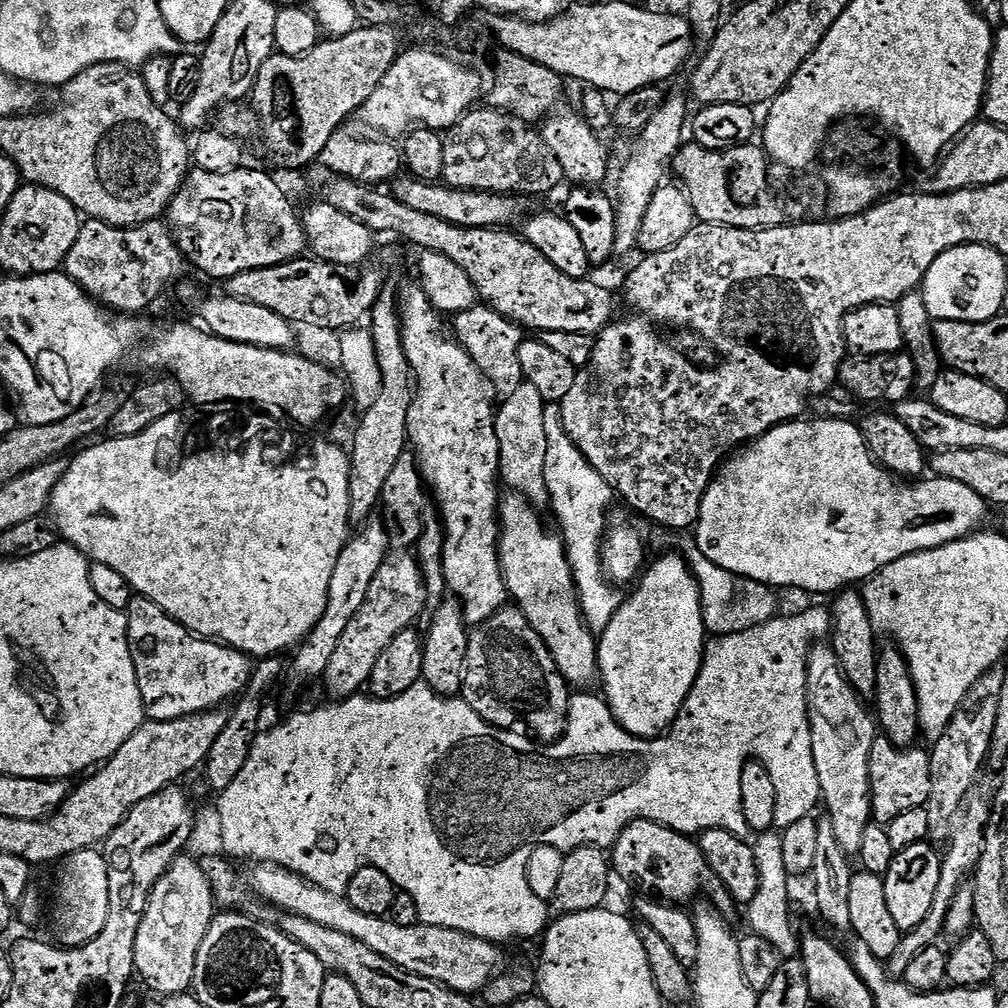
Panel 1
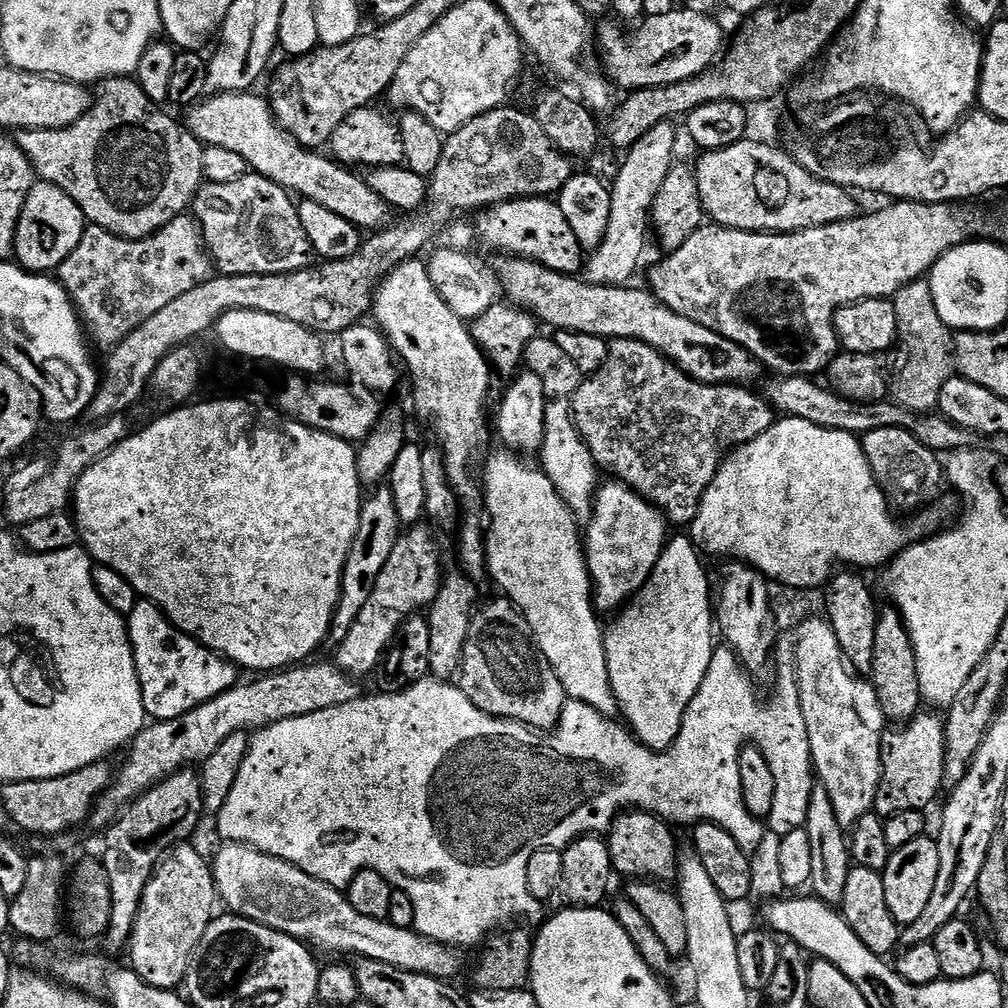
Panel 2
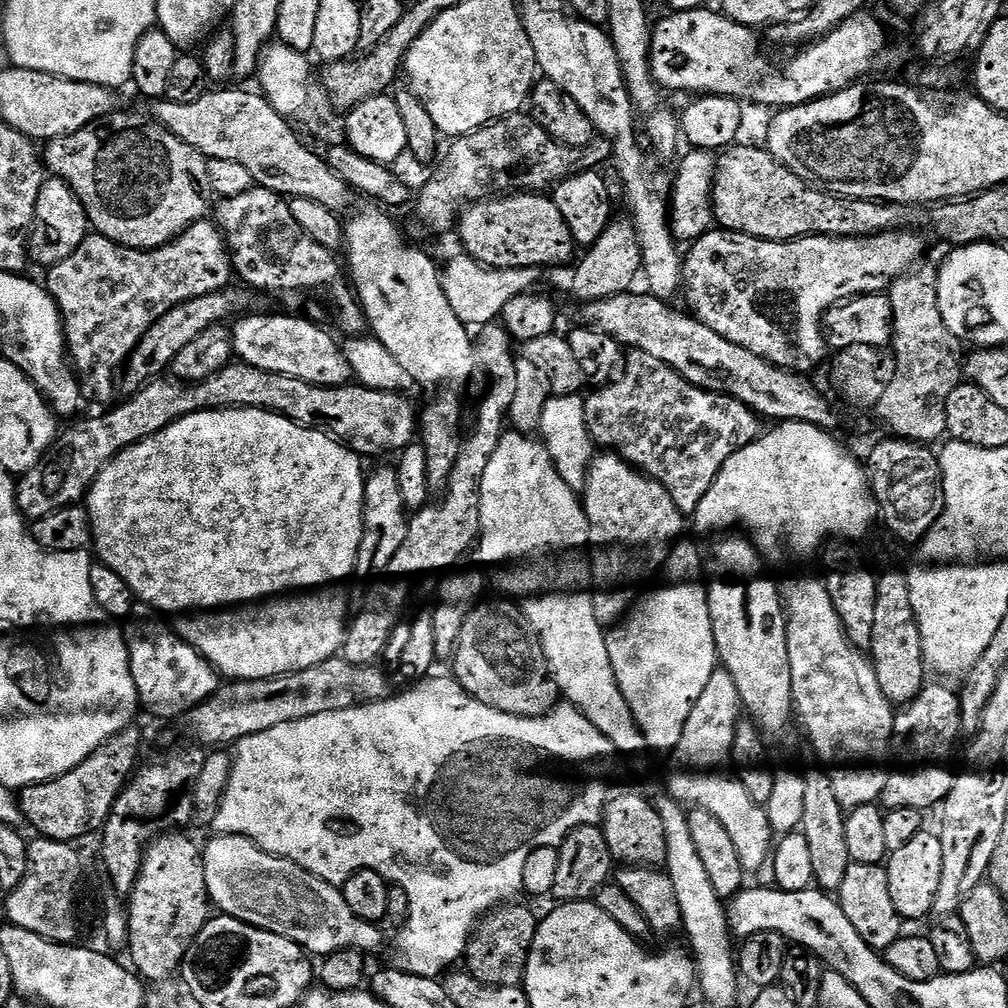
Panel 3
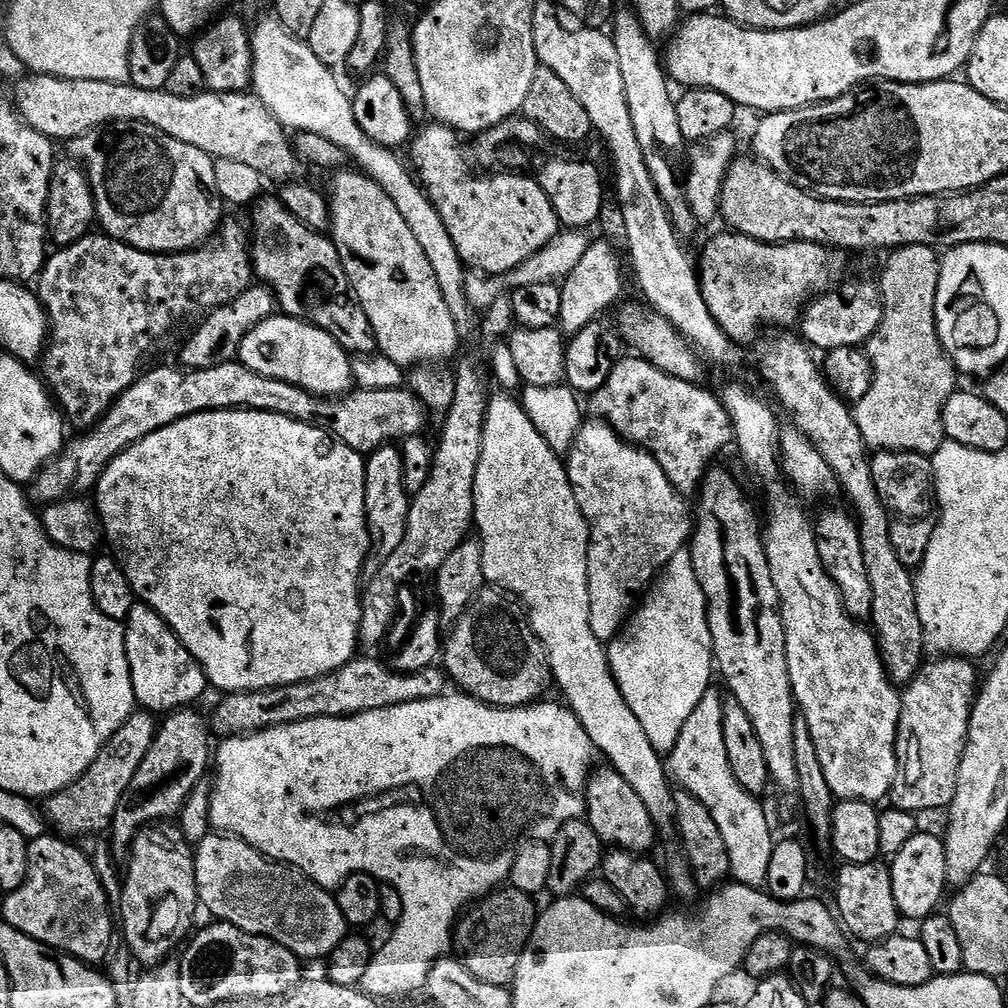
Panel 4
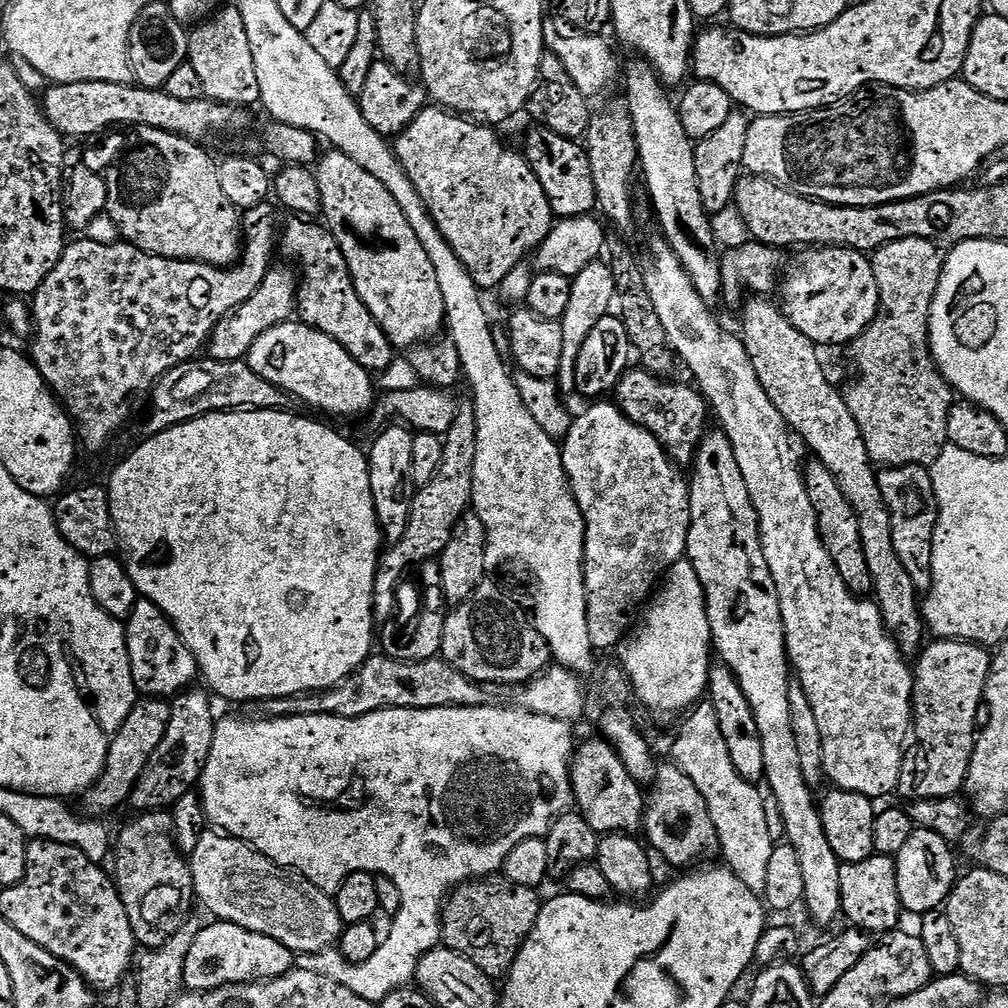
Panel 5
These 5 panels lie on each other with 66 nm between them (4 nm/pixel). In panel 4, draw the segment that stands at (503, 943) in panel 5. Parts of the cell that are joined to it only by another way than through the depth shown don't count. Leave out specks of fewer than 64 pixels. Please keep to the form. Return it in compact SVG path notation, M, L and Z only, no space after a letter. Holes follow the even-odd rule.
M501 886L475 901L459 917L454 929L454 940L464 953L462 959L466 967L477 978L491 984L511 985L516 976L518 962L524 947L536 928L538 907L531 895L511 886Z

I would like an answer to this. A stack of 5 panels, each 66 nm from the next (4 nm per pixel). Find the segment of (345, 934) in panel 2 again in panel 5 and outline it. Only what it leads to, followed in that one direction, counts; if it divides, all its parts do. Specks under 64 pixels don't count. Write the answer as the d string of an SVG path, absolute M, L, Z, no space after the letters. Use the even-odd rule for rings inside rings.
M216 830L205 831L196 849L190 853L190 867L195 899L199 903L201 900L216 915L213 917L217 921L237 924L251 932L266 934L282 942L282 946L286 946L293 954L320 952L324 948L333 947L339 941L342 921L335 899L300 873L275 864L245 840L238 840L231 834L221 834Z

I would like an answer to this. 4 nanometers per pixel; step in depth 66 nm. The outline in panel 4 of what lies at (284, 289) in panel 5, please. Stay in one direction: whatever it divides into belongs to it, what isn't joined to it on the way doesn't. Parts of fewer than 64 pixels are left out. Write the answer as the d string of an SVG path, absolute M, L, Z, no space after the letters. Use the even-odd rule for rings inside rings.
M263 282L253 283L238 298L226 302L221 308L213 308L203 317L196 328L196 333L189 338L181 350L180 356L194 368L209 368L212 364L227 364L235 361L240 354L240 343L248 331L263 320L268 320L277 311L276 293Z

